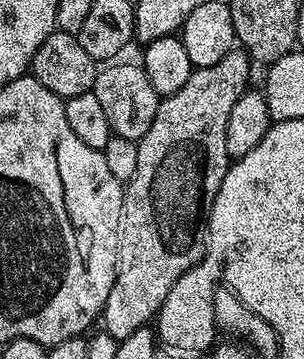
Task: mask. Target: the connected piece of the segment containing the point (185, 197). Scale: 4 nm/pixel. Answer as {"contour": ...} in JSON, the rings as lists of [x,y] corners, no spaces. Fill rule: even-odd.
{"contour":[[[237,47],[218,59],[214,67],[193,68],[185,86],[161,100],[154,123],[150,123],[150,131],[146,131],[138,143],[138,171],[134,171],[124,191],[120,263],[102,314],[103,332],[109,333],[118,343],[134,335],[134,331],[145,328],[159,314],[166,295],[170,295],[170,287],[174,287],[186,270],[204,258],[208,246],[208,216],[230,164],[226,151],[226,123],[230,123],[234,103],[238,103],[244,90],[249,88],[248,65],[248,54]]]}

